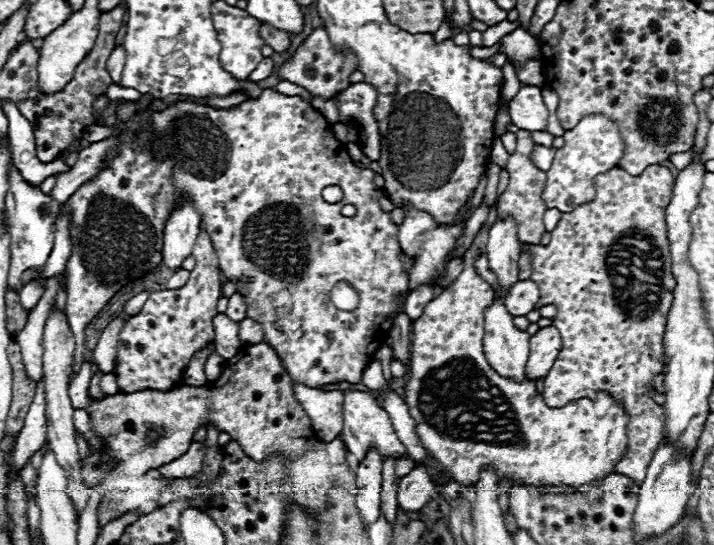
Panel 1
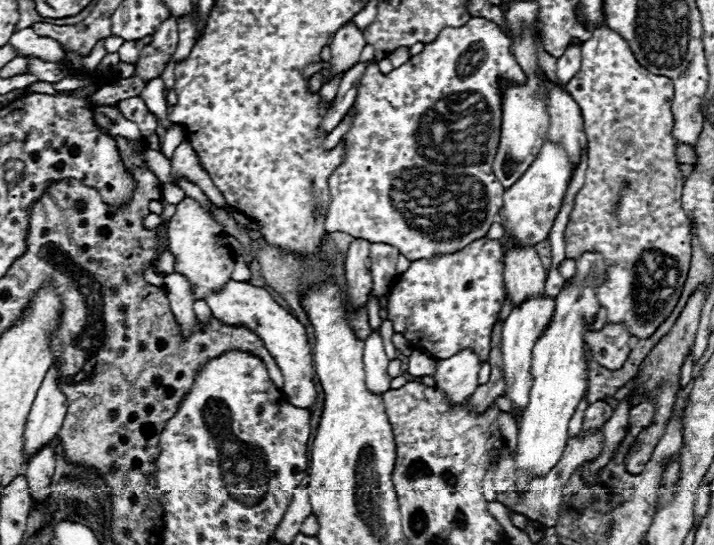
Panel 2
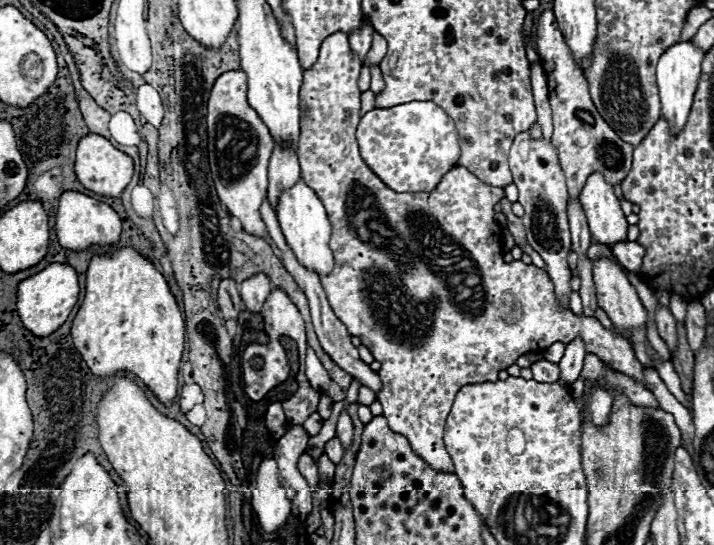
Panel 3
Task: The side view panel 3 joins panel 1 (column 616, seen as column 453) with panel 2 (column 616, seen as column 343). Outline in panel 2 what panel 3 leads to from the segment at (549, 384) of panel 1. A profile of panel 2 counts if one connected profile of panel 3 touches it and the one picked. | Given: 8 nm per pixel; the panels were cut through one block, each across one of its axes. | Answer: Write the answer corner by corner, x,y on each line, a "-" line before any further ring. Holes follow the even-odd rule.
584,24
584,28
588,32
592,32
592,38
586,40
582,44
582,66
578,70
578,74
566,84
568,92
572,94
572,98
578,102
582,114
584,114
584,132
586,132
586,138
588,138
588,170
586,170
586,182
582,186
582,190
578,192
576,196
576,202
574,202
574,210
570,214
570,222
566,226
566,258
574,258
586,250
598,250
602,256
604,256
604,264
606,264
606,280
602,282
602,286
598,288
598,302
600,306
604,306
608,310
608,322
620,322
628,328
628,332
636,338
648,338
656,326
672,312
672,308
676,306
678,298
680,298
680,292
682,292
682,286
686,282
686,274
688,274
688,268
690,268
690,256
692,256
692,246
690,246
690,240
692,240
692,222
690,218
686,216
684,208
682,208
682,188
684,188
684,174
680,170
680,164
676,160
676,146
678,142
674,140
672,136
672,126
674,126
674,114
672,114
672,80
666,78
666,76
656,76
652,72
648,72
646,68
642,68
630,46
626,44
626,40
606,28
606,26
600,26
600,28
592,28
590,24

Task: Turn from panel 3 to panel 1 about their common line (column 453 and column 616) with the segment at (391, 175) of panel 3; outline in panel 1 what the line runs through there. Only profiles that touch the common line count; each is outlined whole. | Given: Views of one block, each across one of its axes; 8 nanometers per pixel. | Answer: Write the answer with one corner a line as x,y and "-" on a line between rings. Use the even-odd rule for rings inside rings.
604,114
584,116
572,130
564,132
564,146
556,150
554,162
546,172
546,186
542,190
542,200
548,208
556,208
562,214
574,212
578,206
592,202
596,186
594,178
612,168
618,168
624,156
624,140
620,136
618,124

